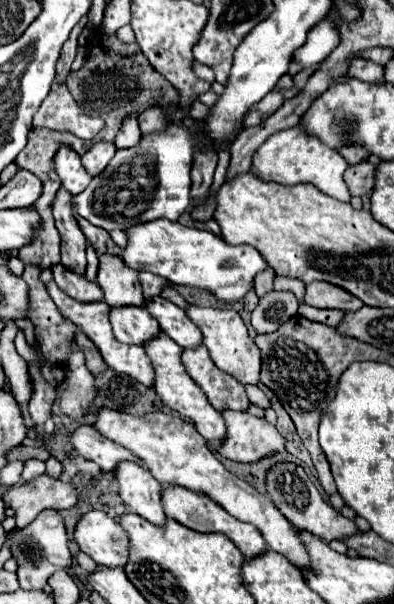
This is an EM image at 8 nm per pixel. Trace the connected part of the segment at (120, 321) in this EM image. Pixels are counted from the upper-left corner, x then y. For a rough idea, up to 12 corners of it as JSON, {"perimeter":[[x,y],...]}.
{"perimeter":[[141,306],[111,310],[119,342],[143,346],[161,334]]}

